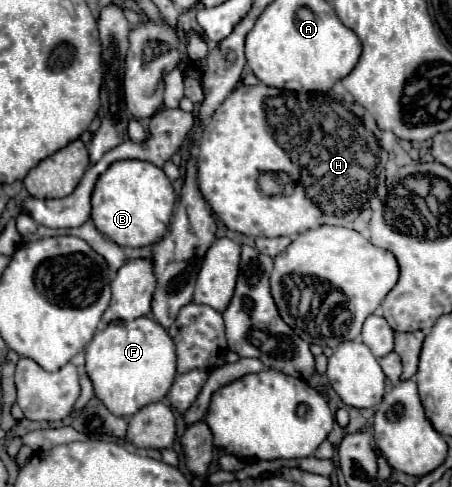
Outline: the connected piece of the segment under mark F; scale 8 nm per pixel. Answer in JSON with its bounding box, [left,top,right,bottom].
[84,316,176,418]

